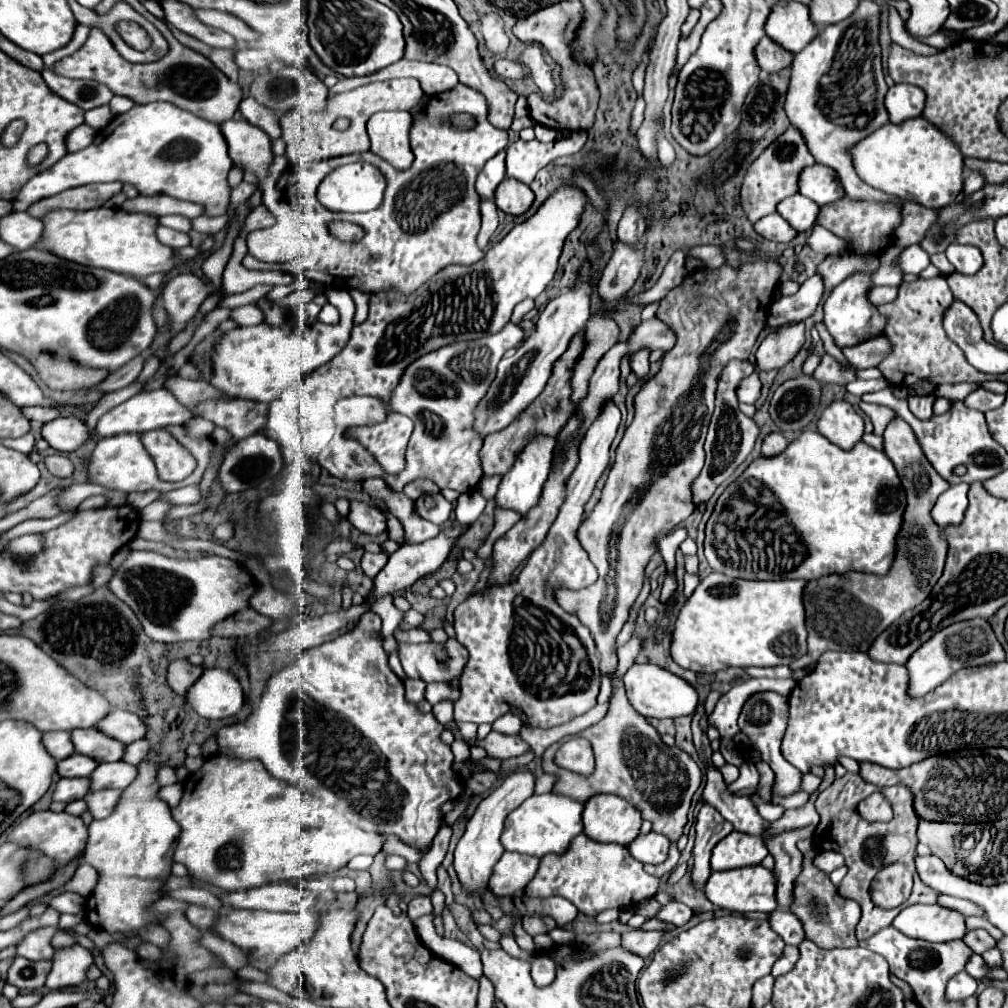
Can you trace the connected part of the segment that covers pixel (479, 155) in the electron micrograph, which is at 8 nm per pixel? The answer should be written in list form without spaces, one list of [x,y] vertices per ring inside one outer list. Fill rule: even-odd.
[[[458,83],[454,89],[428,99],[426,119],[414,119],[410,129],[410,145],[416,155],[410,169],[398,171],[382,167],[388,181],[384,203],[370,213],[334,213],[316,199],[320,181],[332,169],[356,163],[360,153],[314,161],[307,166],[304,181],[298,181],[298,165],[290,165],[286,171],[286,185],[282,187],[278,183],[284,174],[284,156],[275,156],[261,188],[262,204],[278,216],[277,222],[272,229],[248,233],[248,253],[242,265],[250,271],[290,271],[320,285],[332,285],[337,281],[339,286],[341,281],[340,289],[354,288],[370,293],[378,289],[398,289],[400,293],[412,293],[446,265],[472,265],[480,261],[484,257],[482,249],[476,245],[476,235],[480,231],[480,197],[474,189],[474,181],[486,161],[506,149],[508,133],[490,125],[488,105],[482,93]],[[456,113],[472,115],[476,119],[474,129],[452,129],[446,117]],[[332,219],[360,223],[366,235],[356,243],[340,243],[326,233],[326,225]]]

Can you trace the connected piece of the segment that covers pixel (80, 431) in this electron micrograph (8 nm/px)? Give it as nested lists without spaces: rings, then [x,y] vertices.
[[[58,417],[42,425],[42,437],[56,451],[76,451],[88,441],[90,429],[78,417]]]

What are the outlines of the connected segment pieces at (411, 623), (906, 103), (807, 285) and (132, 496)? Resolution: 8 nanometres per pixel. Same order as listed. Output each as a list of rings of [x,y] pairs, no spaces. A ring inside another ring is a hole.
[[[411,609],[407,611],[404,615],[402,625],[400,626],[400,631],[409,631],[410,629],[420,627],[425,620],[424,615]]]
[[[892,85],[886,95],[886,109],[892,123],[902,123],[906,119],[922,115],[924,103],[926,93],[914,85]]]
[[[814,275],[800,285],[796,295],[782,297],[770,307],[768,325],[778,327],[778,325],[808,319],[816,311],[822,297],[824,297],[824,281],[820,275]]]
[[[146,491],[146,493],[128,493],[126,501],[128,505],[132,505],[134,509],[144,509],[146,505],[150,505],[152,501],[160,499],[162,493],[160,491]]]

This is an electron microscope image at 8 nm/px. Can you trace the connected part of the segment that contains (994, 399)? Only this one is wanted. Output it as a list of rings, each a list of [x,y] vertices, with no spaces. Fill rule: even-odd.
[[[976,389],[964,401],[966,401],[966,405],[970,405],[970,407],[982,411],[982,413],[986,413],[986,411],[998,407],[1002,403],[1002,399],[1004,399],[1004,395],[1000,395],[1000,393],[992,393],[988,389]]]

